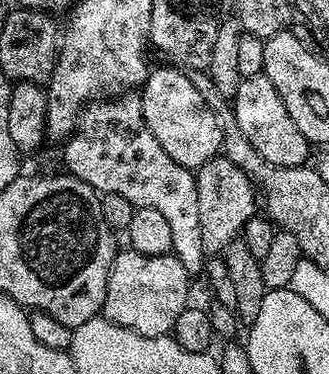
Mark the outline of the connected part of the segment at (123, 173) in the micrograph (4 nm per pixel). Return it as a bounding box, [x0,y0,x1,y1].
[63,94,205,277]

